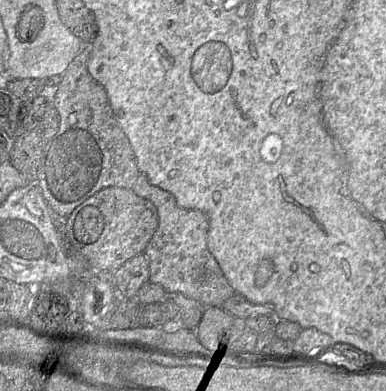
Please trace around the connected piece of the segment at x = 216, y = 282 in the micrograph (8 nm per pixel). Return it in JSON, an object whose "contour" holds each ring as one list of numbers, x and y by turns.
{"contour":[[139,173,132,189,152,201,158,212,157,229,144,251,149,262,149,281,160,285,166,292,182,293,205,308,222,307,235,291,208,249,208,216,201,210,178,206,174,195,150,183,145,173]]}

